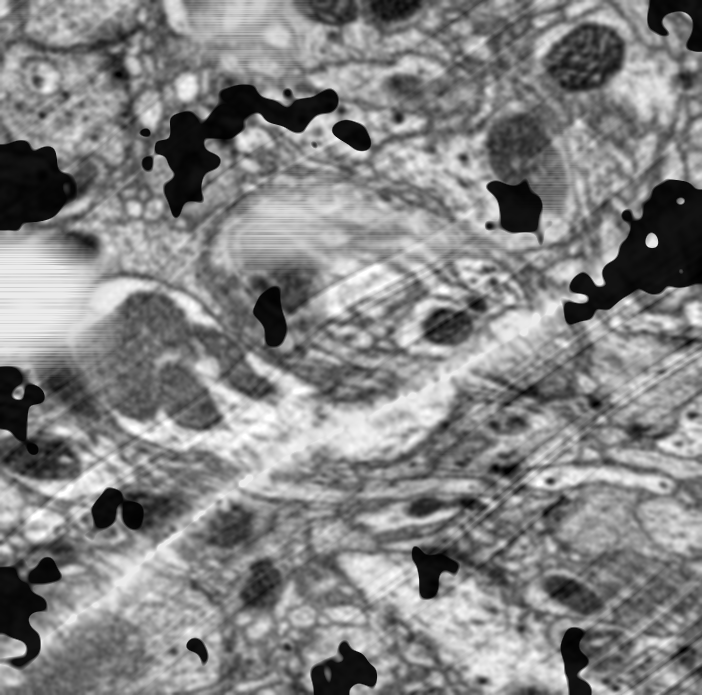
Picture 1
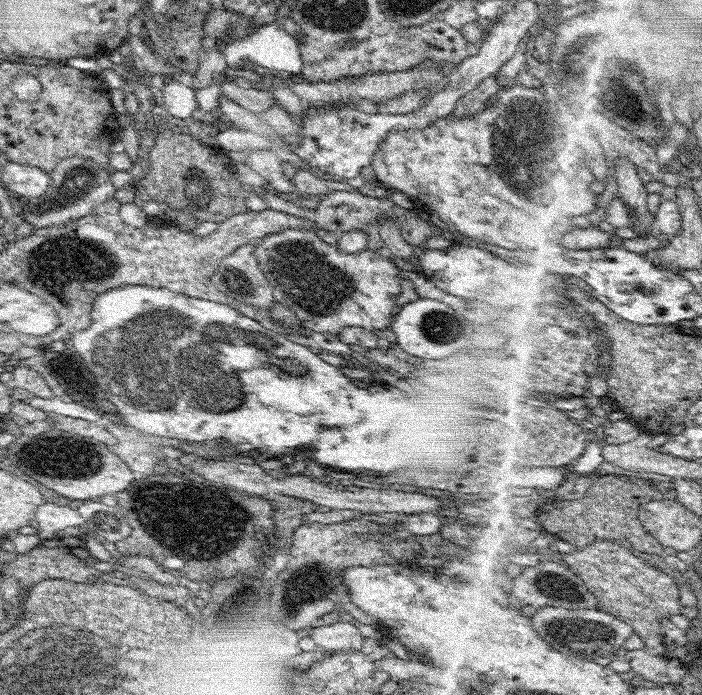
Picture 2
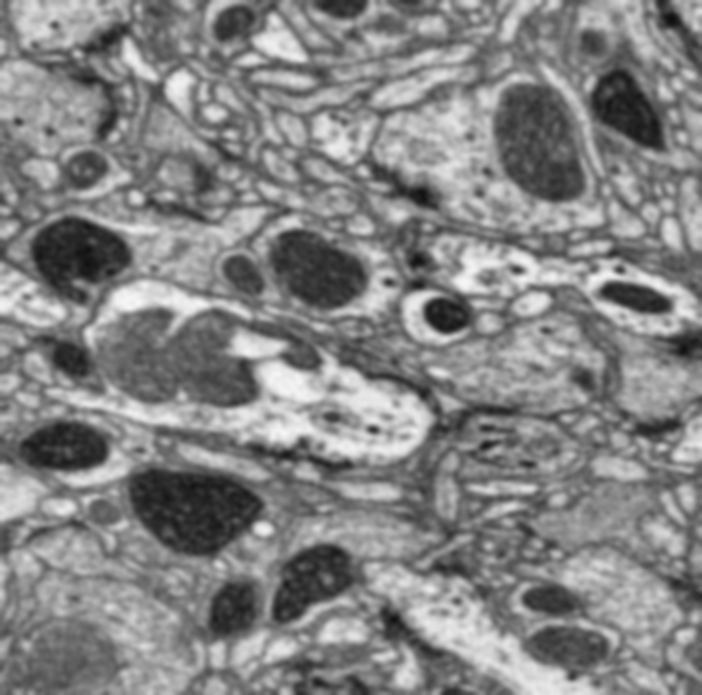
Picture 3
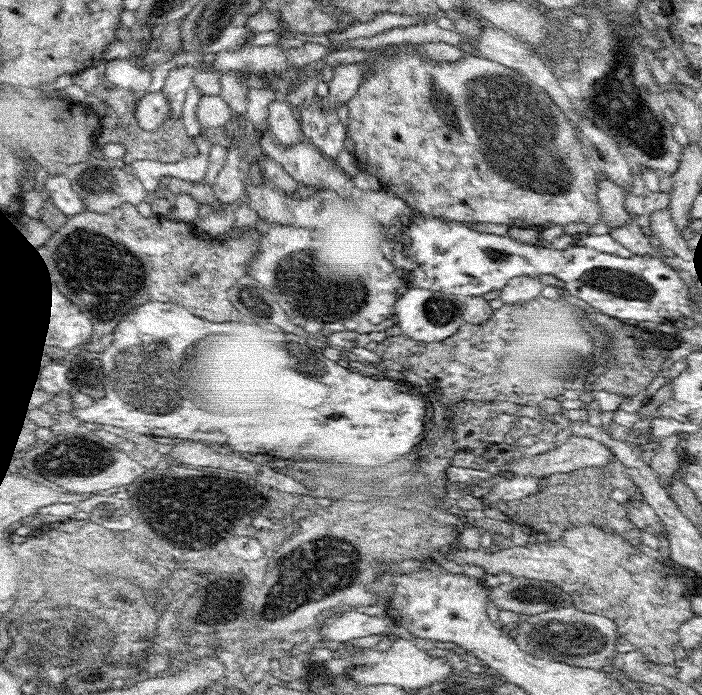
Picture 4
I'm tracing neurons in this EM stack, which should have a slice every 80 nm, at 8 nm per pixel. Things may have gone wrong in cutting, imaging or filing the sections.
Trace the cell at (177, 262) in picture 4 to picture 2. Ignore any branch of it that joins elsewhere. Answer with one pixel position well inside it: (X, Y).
(68, 265)

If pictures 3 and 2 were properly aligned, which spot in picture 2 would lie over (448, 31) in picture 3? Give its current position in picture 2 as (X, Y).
(445, 41)

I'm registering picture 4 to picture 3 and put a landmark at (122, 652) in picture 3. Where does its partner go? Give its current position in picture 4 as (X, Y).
(124, 630)

